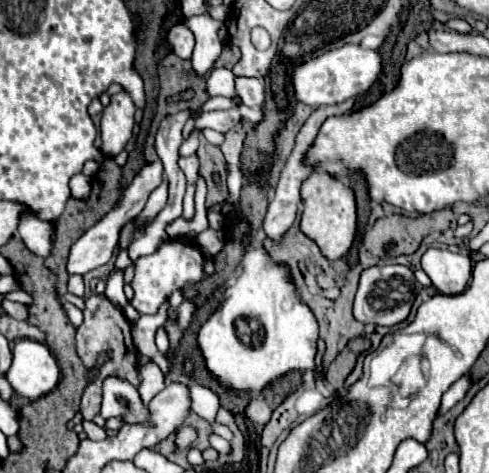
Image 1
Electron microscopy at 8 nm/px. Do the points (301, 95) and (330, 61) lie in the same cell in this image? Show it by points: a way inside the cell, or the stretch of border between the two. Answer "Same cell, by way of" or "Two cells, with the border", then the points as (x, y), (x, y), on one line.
Same cell, by way of (307, 78)

